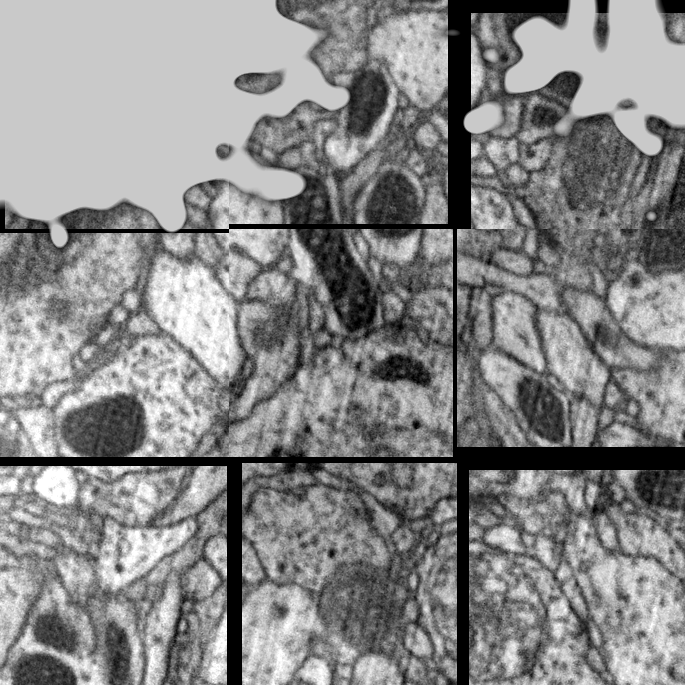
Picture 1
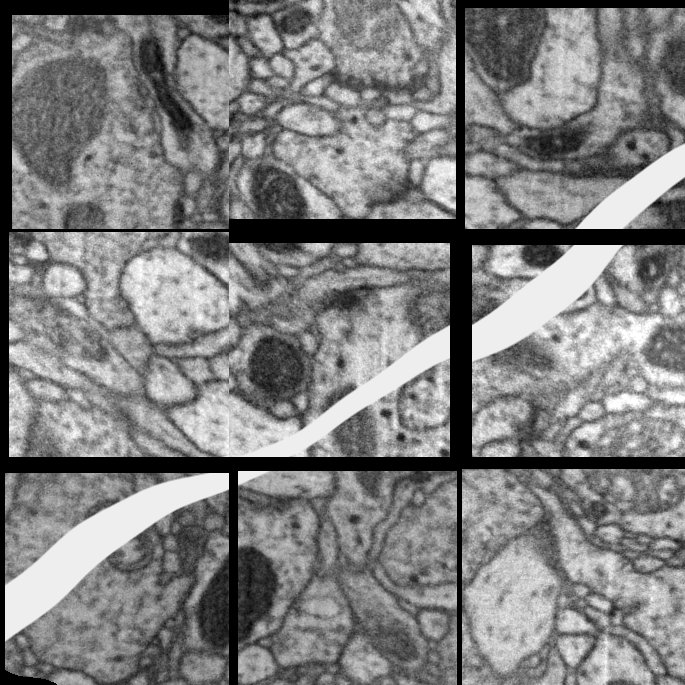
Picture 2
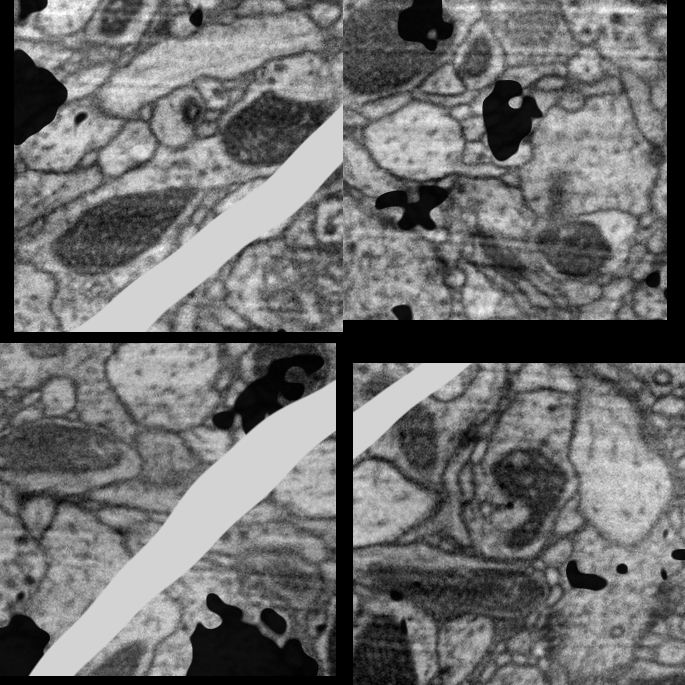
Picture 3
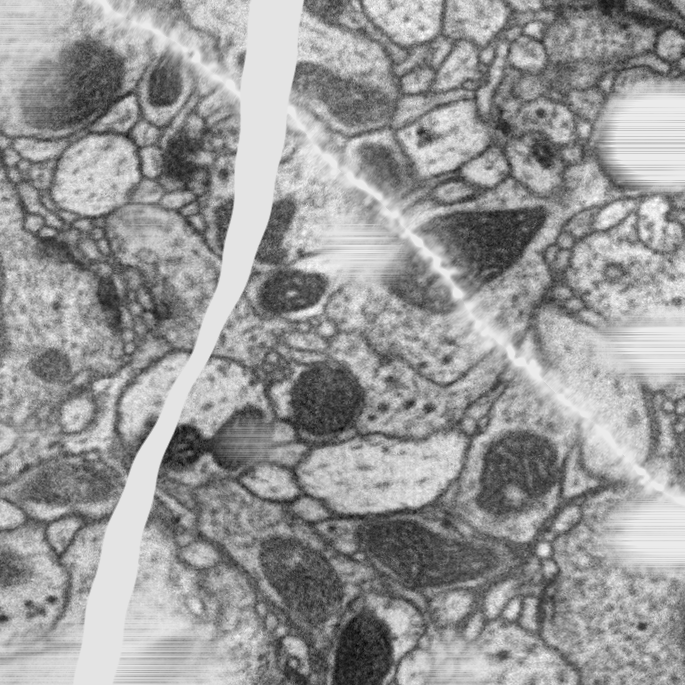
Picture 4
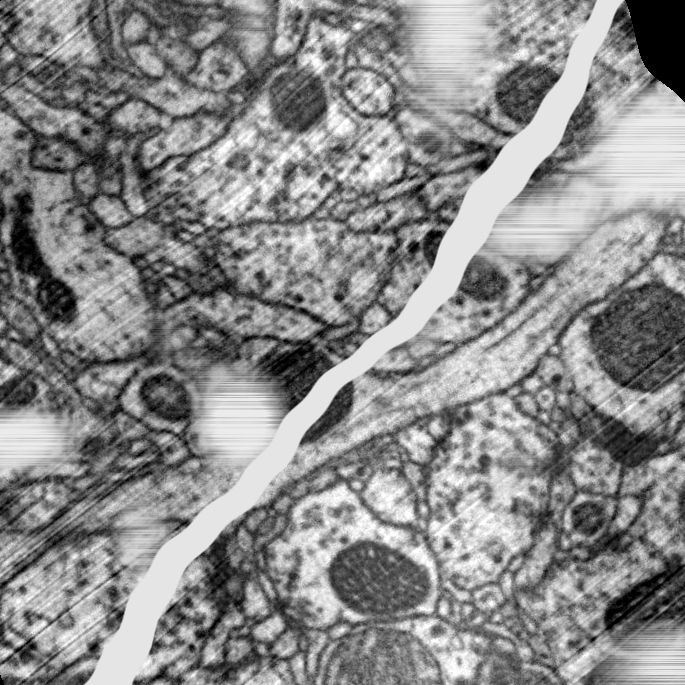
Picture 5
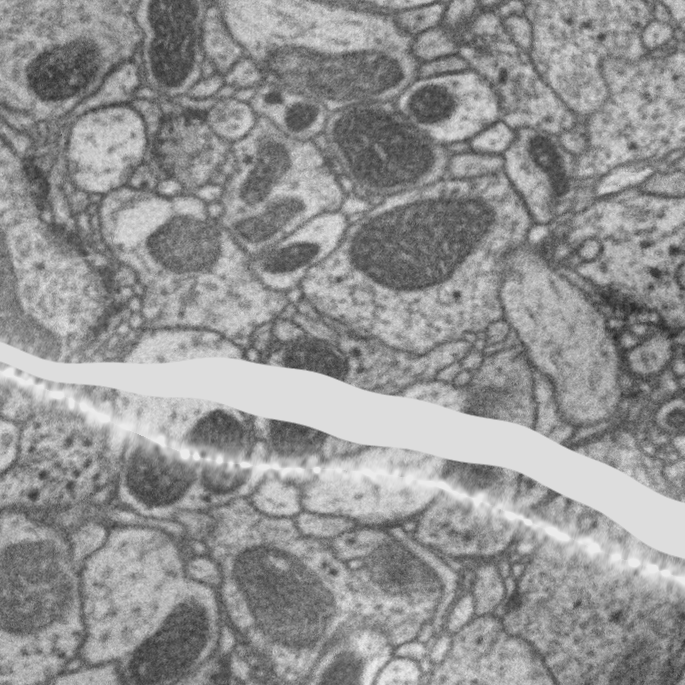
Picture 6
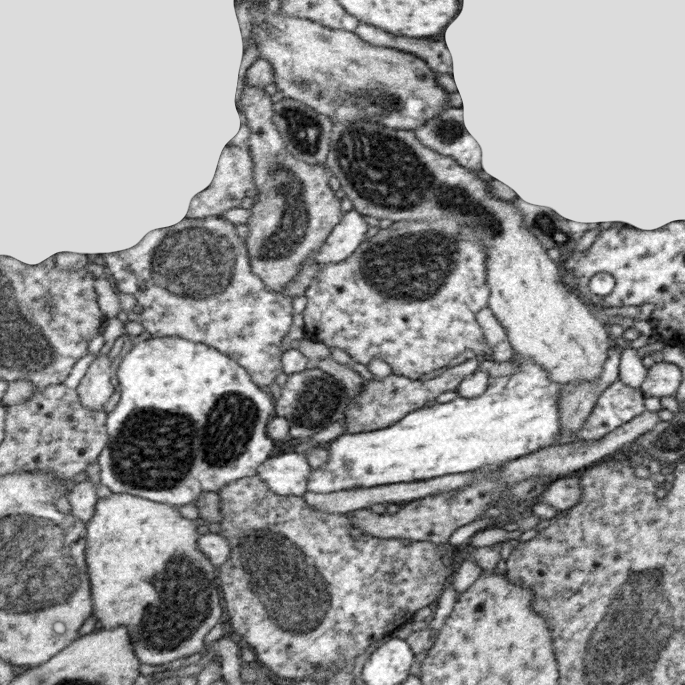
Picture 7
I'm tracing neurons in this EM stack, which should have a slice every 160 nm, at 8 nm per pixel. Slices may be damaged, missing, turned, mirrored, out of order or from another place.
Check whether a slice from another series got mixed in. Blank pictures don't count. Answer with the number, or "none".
5

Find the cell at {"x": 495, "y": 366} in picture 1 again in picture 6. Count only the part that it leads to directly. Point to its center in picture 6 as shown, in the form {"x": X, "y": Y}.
{"x": 496, "y": 140}

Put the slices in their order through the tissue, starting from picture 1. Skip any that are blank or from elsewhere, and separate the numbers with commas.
1, 2, 3, 4, 6, 7

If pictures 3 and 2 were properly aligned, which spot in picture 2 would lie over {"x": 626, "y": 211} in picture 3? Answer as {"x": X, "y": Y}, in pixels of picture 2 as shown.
{"x": 352, "y": 214}

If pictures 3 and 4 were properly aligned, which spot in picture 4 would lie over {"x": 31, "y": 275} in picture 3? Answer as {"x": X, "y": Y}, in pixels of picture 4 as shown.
{"x": 388, "y": 305}

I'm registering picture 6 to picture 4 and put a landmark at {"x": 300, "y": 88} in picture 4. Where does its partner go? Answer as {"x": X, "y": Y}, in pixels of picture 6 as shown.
{"x": 279, "y": 70}

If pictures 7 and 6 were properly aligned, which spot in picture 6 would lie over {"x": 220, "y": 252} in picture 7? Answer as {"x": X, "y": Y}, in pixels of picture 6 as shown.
{"x": 214, "y": 235}

